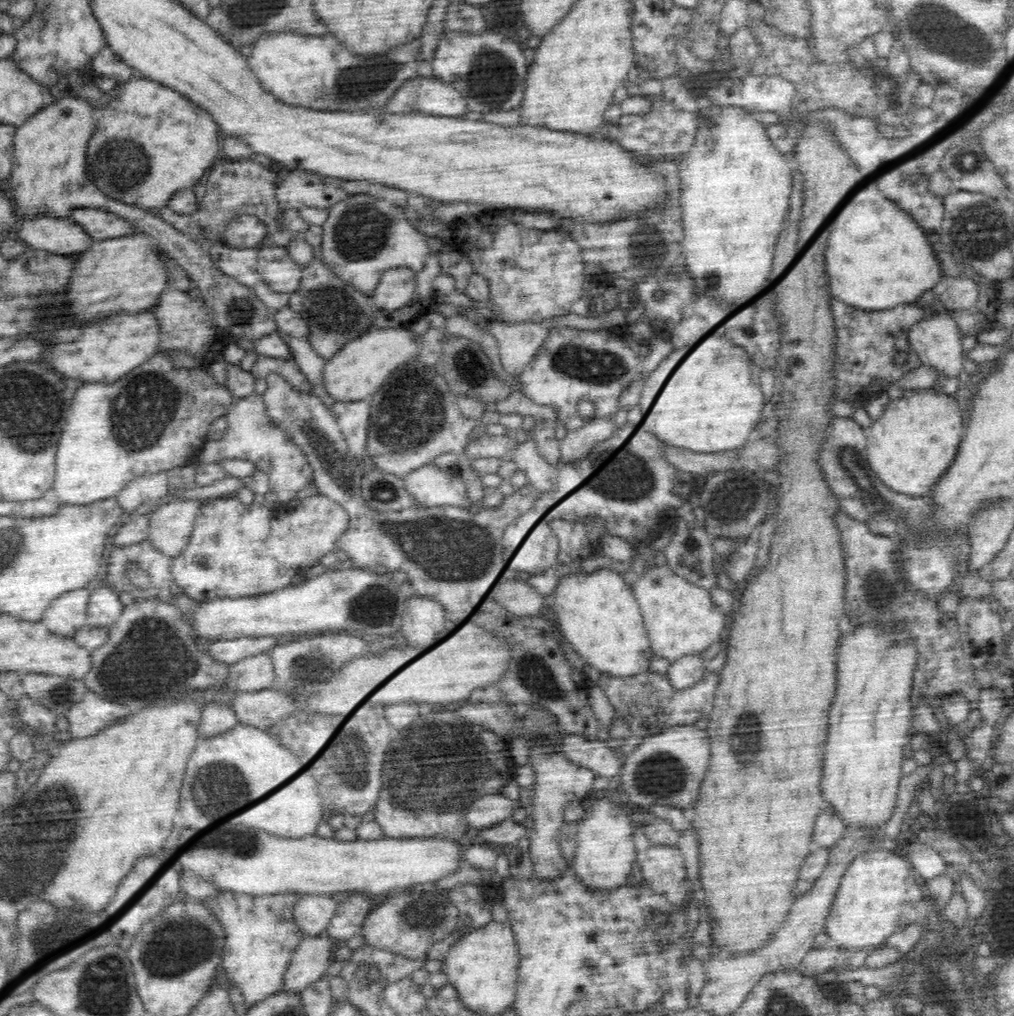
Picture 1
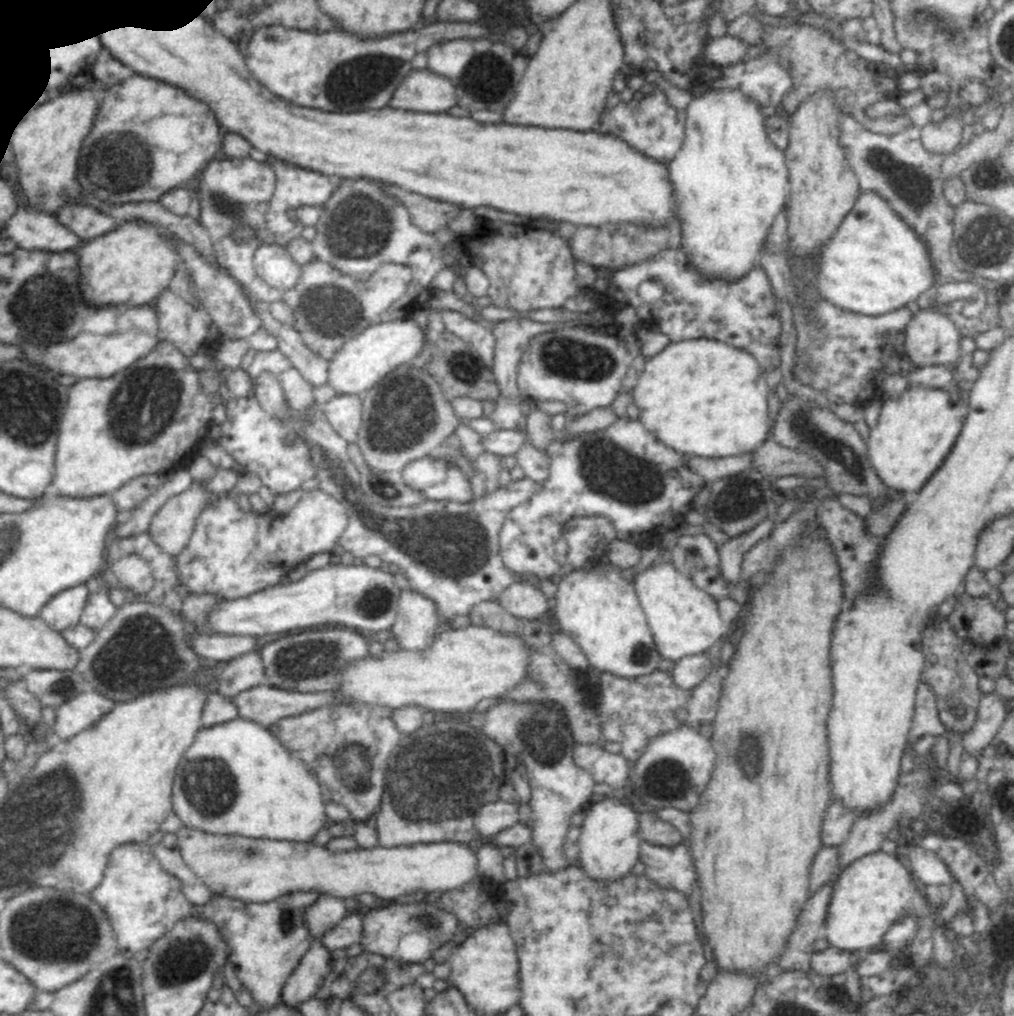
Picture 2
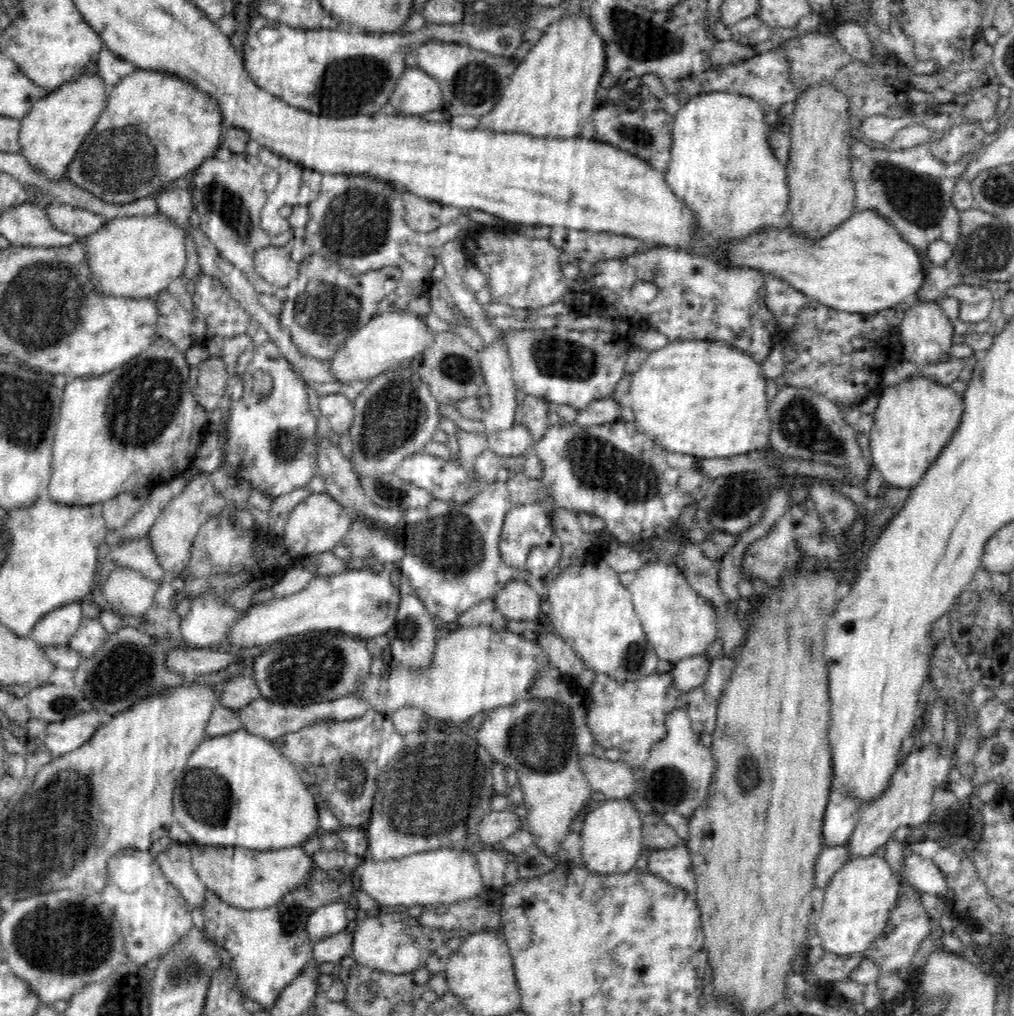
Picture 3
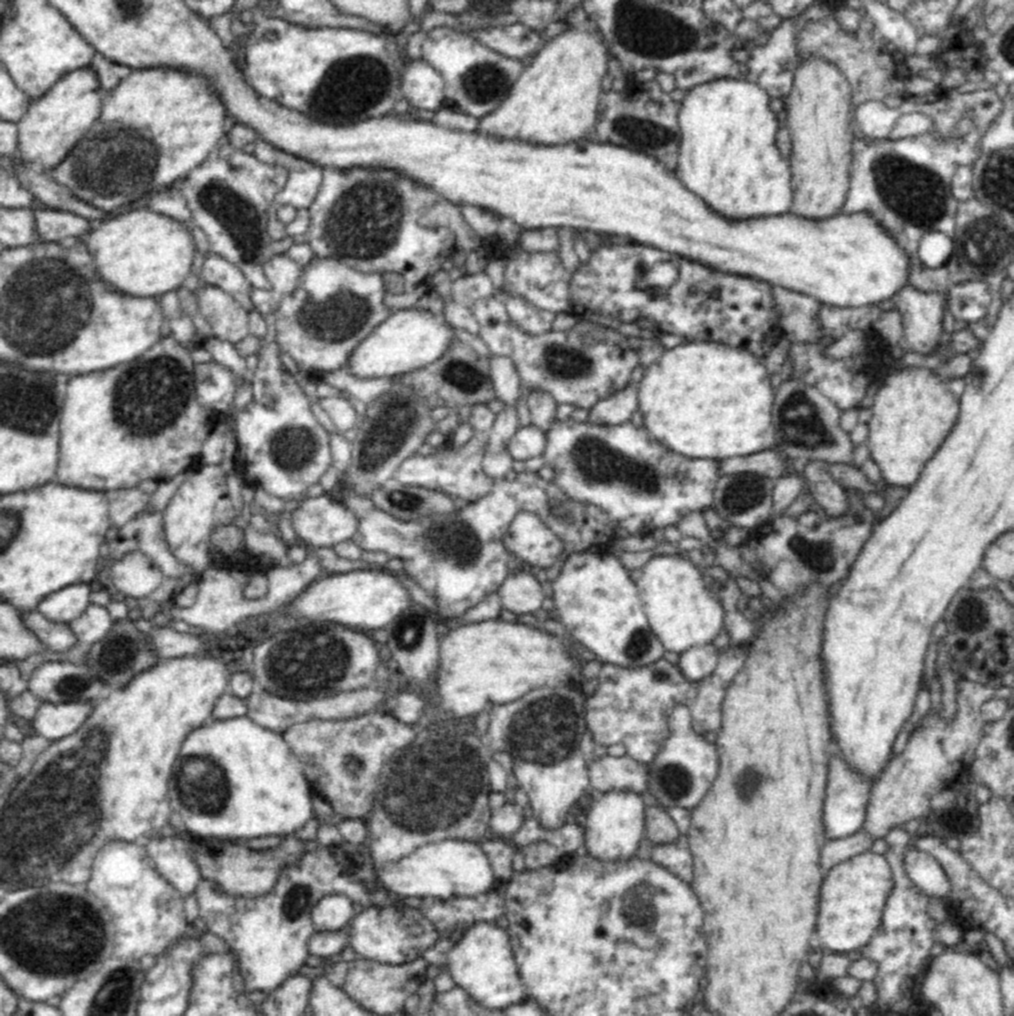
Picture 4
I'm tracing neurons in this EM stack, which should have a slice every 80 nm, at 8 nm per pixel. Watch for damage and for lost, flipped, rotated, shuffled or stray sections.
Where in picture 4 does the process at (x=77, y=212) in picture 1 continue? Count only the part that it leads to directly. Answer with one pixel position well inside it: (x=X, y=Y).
(x=53, y=226)

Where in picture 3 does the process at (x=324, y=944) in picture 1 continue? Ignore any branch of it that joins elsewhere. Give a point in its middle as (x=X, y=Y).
(x=300, y=995)

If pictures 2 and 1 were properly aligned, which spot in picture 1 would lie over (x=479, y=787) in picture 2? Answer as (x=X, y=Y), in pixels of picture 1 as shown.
(x=474, y=782)

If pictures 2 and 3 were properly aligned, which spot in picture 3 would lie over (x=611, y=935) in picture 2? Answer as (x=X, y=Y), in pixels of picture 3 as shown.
(x=613, y=940)

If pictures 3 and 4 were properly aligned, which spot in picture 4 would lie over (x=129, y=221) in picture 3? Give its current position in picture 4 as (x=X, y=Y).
(x=128, y=224)

